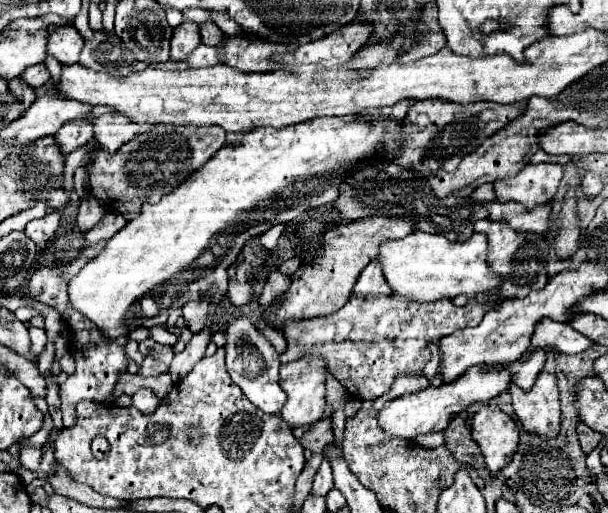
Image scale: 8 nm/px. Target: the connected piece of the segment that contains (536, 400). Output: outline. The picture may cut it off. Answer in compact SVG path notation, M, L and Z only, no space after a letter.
M547 352L545 368L539 372L535 386L523 392L517 384L509 386L511 404L523 428L541 436L555 436L559 432L559 388L555 376L555 354Z

